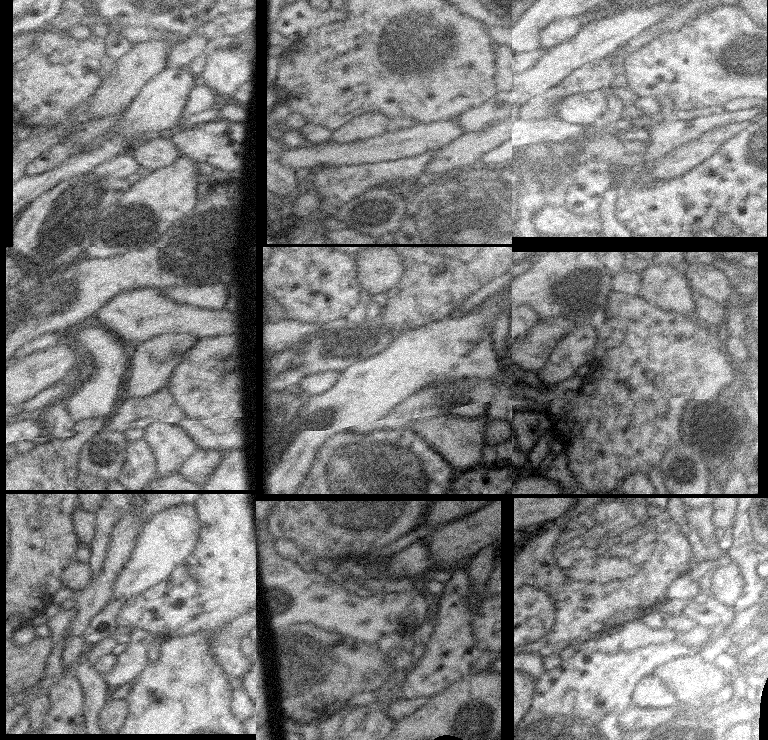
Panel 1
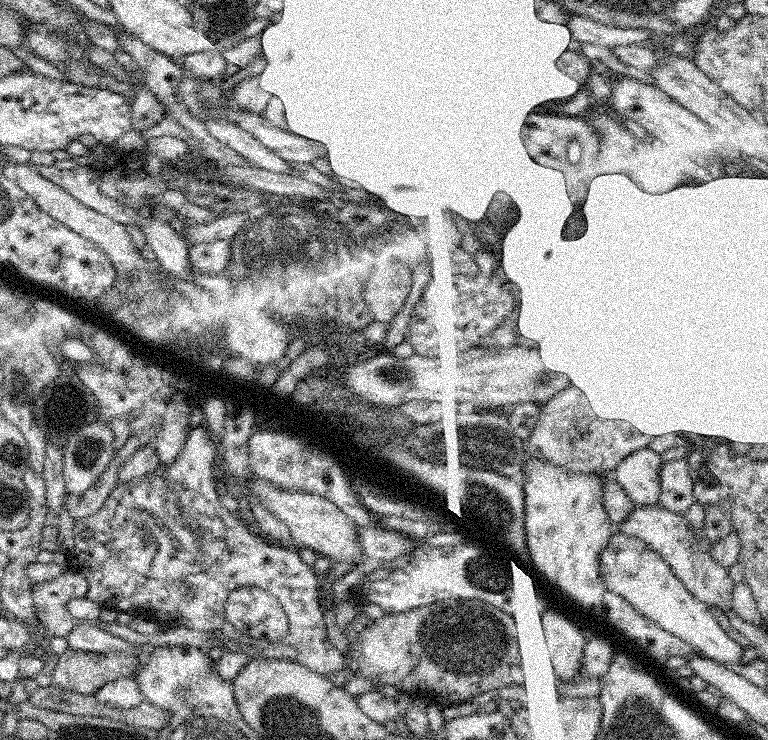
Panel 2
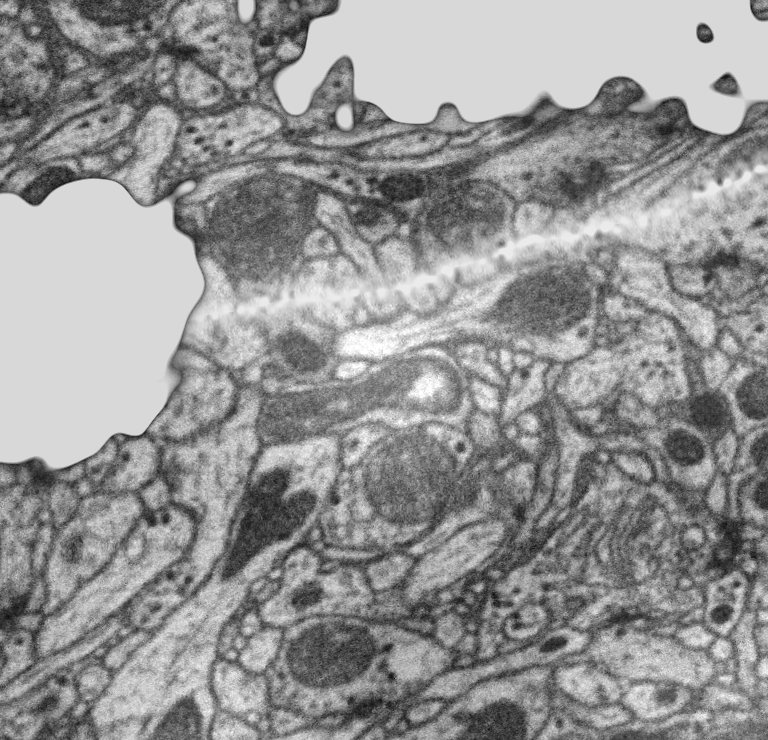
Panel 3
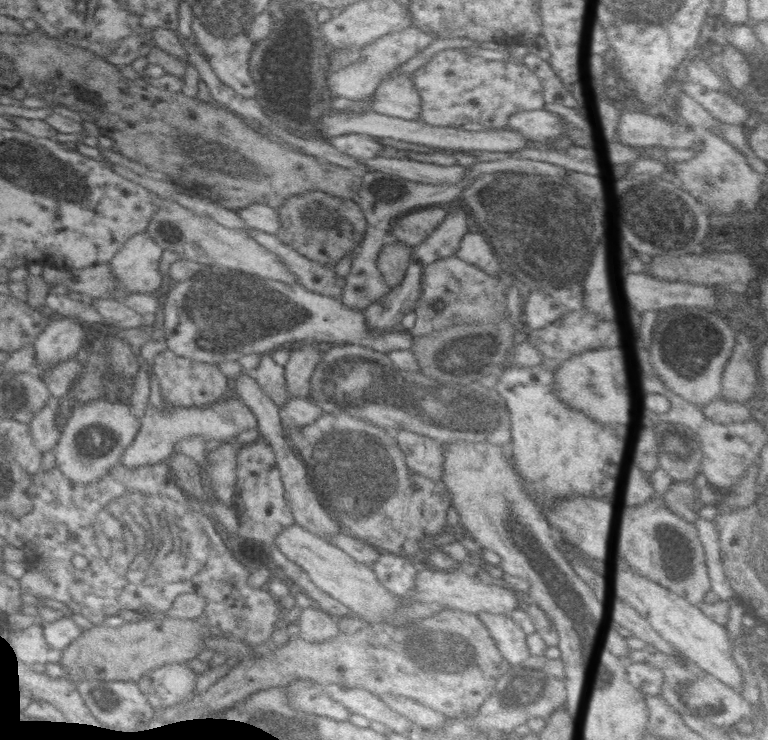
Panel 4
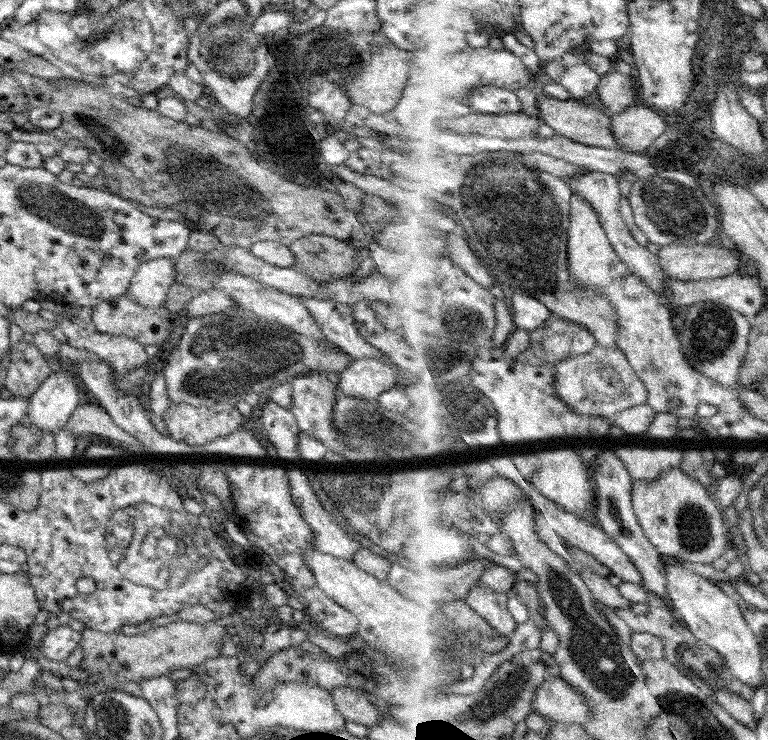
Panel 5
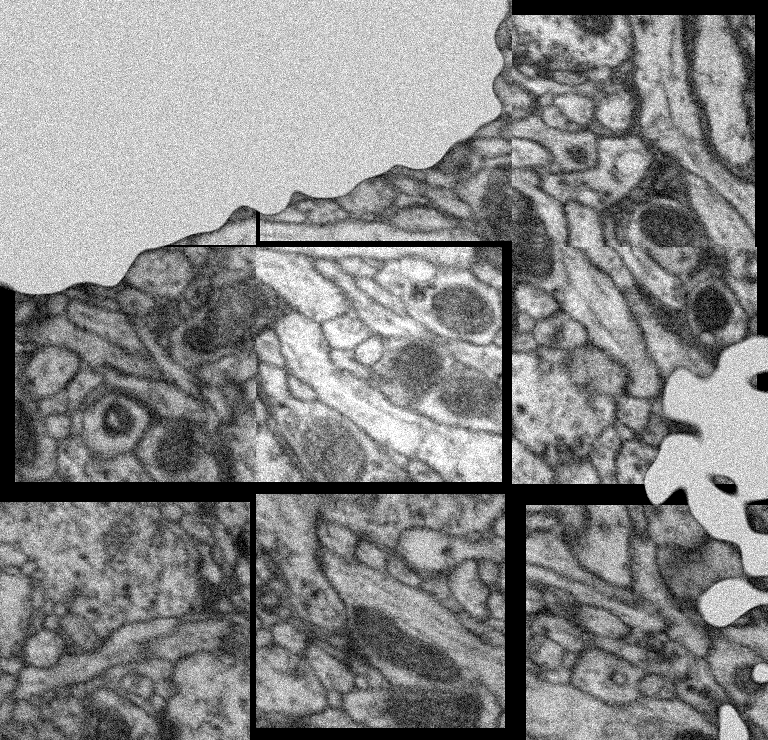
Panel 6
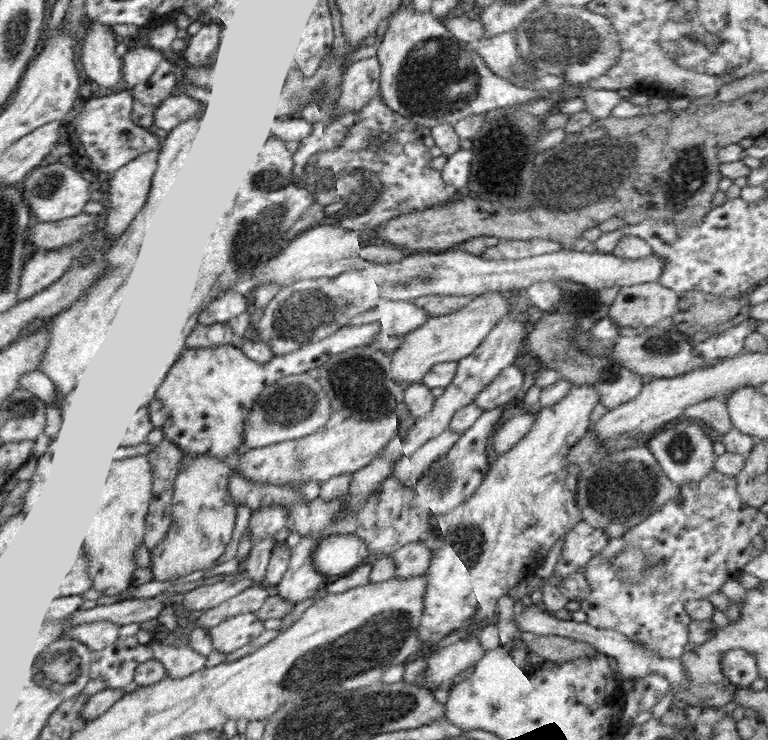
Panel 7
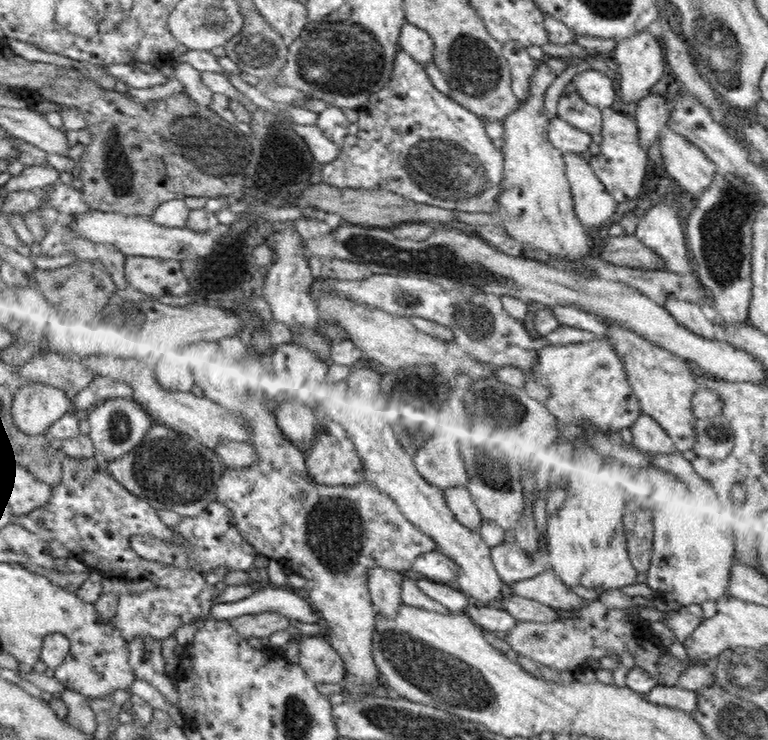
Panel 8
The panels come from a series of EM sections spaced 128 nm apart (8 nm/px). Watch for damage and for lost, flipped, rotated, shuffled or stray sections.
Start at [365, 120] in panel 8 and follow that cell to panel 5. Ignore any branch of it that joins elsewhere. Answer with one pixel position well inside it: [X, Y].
[371, 162]

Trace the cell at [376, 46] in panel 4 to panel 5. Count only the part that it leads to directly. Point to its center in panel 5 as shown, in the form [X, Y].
[332, 100]

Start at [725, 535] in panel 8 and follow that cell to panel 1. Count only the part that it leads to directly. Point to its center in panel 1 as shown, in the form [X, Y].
[172, 446]

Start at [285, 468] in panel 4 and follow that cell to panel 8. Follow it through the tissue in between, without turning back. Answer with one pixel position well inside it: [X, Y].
[383, 586]

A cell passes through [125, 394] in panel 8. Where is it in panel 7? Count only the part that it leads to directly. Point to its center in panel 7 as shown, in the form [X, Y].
[713, 411]

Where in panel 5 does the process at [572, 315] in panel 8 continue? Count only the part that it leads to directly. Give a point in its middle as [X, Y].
[527, 313]

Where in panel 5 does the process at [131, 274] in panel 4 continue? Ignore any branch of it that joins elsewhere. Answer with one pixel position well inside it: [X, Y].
[149, 287]

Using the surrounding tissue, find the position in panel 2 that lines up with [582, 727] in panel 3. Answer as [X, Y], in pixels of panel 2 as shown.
[200, 726]

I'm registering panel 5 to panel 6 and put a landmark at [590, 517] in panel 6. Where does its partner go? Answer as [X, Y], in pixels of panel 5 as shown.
[570, 461]

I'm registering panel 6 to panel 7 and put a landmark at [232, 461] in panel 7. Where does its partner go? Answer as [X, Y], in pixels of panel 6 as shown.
[542, 455]

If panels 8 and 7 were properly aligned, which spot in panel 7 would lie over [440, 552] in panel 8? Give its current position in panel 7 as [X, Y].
[342, 542]

